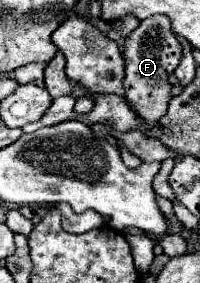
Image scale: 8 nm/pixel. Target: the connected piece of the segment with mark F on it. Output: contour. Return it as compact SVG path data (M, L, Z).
M153 16L145 18L137 30L125 40L123 48L125 58L125 98L131 104L131 108L149 124L157 124L165 112L167 104L171 102L171 84L169 76L175 72L181 60L181 46L177 36L171 32L171 22L167 16Z

